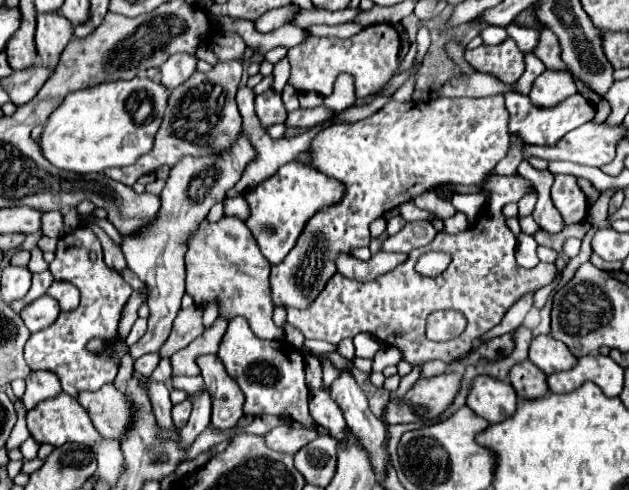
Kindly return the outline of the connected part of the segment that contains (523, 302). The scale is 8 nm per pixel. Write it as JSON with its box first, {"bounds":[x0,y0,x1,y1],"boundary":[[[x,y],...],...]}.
{"bounds":[479,294,533,342],"boundary":[[[533,294],[523,296],[517,304],[513,304],[513,308],[509,308],[509,312],[503,316],[501,324],[497,324],[497,328],[489,330],[489,332],[487,332],[485,336],[481,336],[479,340],[485,342],[485,340],[489,340],[489,338],[503,336],[503,334],[509,334],[509,332],[513,332],[515,328],[519,328],[521,322],[523,322],[523,318],[525,318],[525,314],[531,310],[531,304],[533,304]]]}

